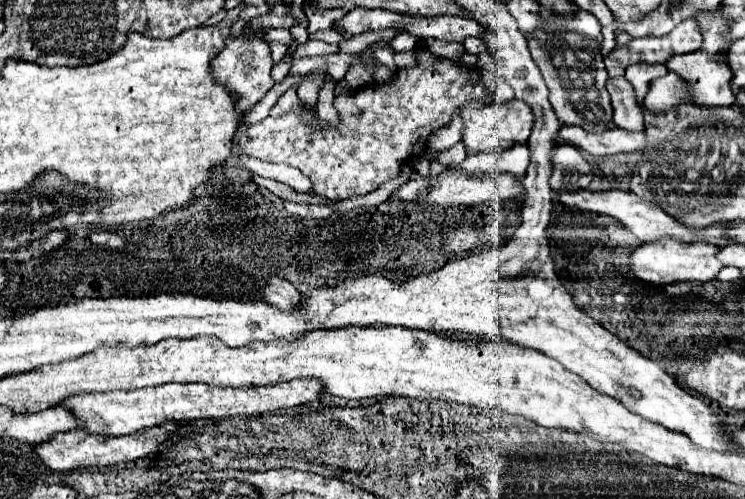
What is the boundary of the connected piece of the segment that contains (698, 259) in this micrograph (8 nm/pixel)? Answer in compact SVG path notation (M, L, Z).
M662 239L656 243L644 243L632 251L632 271L646 283L672 285L672 283L704 283L716 279L724 269L724 263L716 259L720 247L716 243L682 243L678 239Z

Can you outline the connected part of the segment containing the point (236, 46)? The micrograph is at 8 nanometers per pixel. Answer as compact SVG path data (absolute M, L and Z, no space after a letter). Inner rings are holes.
M229 37L220 55L212 60L212 75L220 85L226 85L236 95L238 109L244 113L250 111L274 87L274 79L270 75L272 65L270 47L264 39L250 37L247 41L246 37Z

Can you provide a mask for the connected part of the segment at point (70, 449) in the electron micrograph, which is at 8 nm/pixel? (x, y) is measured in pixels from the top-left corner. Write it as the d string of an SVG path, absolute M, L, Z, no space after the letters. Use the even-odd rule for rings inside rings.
M166 425L160 427L150 427L144 429L142 433L132 433L124 437L110 437L110 435L94 435L88 433L86 429L76 429L68 433L58 433L50 441L40 443L36 447L36 453L42 457L42 463L48 469L54 471L70 471L78 467L106 467L106 465L116 465L116 463L128 463L138 457L146 457L158 449L160 443L164 443L170 437L170 429Z

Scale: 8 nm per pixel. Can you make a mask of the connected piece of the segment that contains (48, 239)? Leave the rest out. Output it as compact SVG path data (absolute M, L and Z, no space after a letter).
M64 230L49 232L46 236L44 236L44 246L46 248L43 252L45 253L56 249L62 245L67 240L67 238L67 233Z

